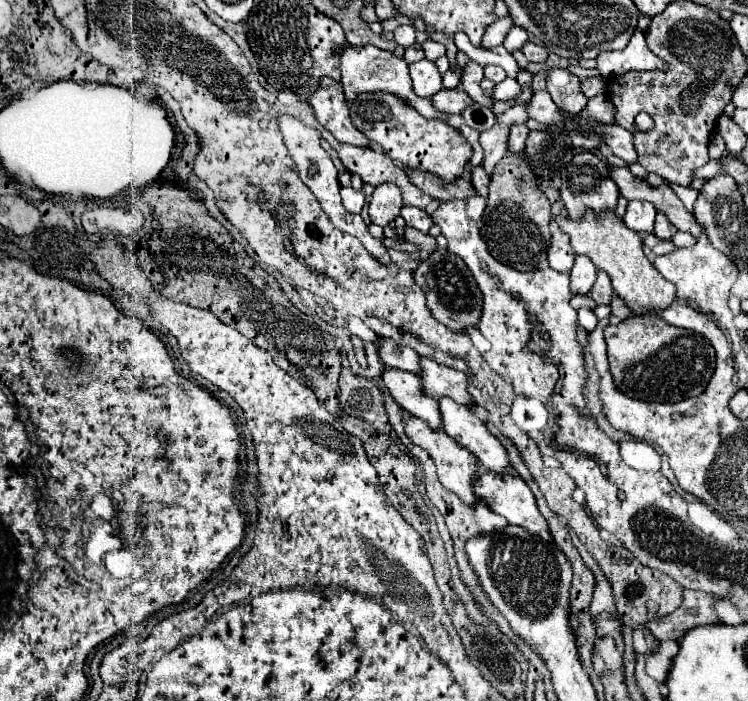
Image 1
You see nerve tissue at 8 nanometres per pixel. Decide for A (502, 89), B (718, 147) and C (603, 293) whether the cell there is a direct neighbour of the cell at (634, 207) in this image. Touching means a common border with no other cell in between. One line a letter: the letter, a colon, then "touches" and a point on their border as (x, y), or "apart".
A: apart
B: apart
C: apart

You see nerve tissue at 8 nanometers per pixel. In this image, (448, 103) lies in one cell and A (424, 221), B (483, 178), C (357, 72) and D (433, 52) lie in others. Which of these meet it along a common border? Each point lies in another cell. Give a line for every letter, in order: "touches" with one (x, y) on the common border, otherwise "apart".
A: apart
B: apart
C: touches (437, 109)
D: apart

